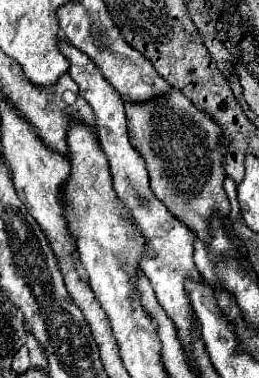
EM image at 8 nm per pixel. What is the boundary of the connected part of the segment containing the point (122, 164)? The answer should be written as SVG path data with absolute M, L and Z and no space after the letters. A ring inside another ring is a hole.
M62 40L58 44L58 48L70 60L68 74L78 84L80 96L90 104L90 108L94 112L98 140L100 140L100 146L102 146L102 150L108 158L108 164L110 164L112 188L114 188L118 200L130 210L132 226L144 238L144 252L142 252L140 268L148 276L148 280L152 282L152 288L156 292L156 298L158 298L160 306L172 318L184 350L188 350L188 346L190 346L188 344L190 342L188 328L192 328L194 312L192 312L188 294L184 290L184 280L186 278L192 278L192 280L200 278L202 280L202 276L196 270L194 260L192 260L192 254L194 254L192 240L194 240L194 236L184 224L180 224L180 220L176 220L176 216L172 216L172 212L168 212L168 208L164 208L164 204L160 204L160 200L156 200L156 196L152 196L152 188L150 188L150 182L148 182L148 172L146 172L144 158L140 156L140 152L136 152L136 148L132 148L132 144L128 140L124 102L120 100L120 96L104 80L104 76L98 72L98 68L92 64L92 60L84 52L80 52L78 48L74 48L72 44L62 42Z

